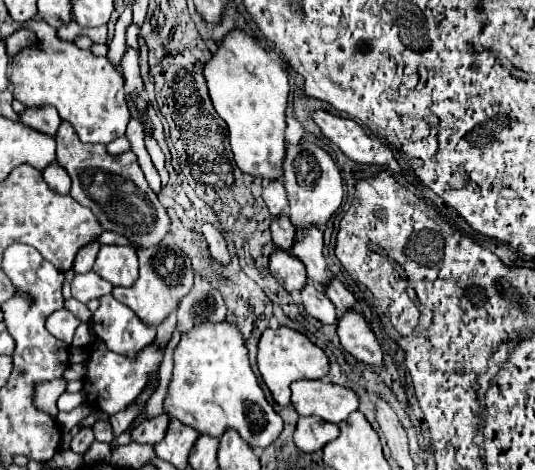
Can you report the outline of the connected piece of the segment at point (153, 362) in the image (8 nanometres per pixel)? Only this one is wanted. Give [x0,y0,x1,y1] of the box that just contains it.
[58,341,162,415]

